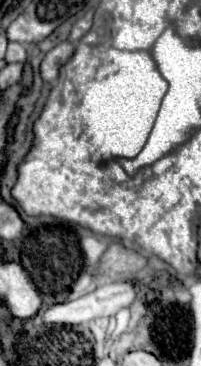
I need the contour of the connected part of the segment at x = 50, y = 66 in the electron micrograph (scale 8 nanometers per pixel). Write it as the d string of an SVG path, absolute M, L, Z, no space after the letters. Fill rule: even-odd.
M62 42L62 44L58 44L56 48L52 48L46 54L46 58L42 62L42 78L44 78L44 82L50 82L50 84L56 82L56 78L60 74L60 66L64 66L64 62L68 62L68 58L72 58L74 50L76 50L74 44Z

